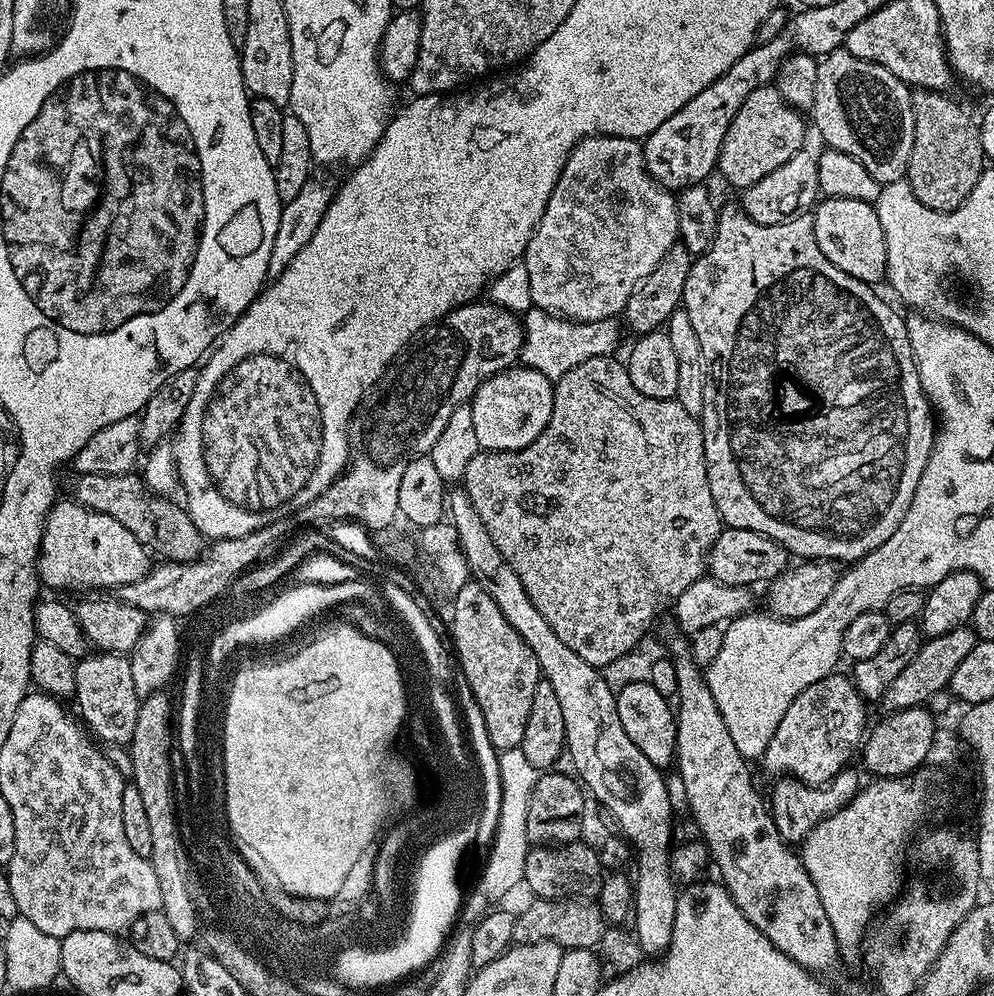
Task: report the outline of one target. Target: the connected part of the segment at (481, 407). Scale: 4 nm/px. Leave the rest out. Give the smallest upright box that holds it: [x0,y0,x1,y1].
[470,366,554,452]

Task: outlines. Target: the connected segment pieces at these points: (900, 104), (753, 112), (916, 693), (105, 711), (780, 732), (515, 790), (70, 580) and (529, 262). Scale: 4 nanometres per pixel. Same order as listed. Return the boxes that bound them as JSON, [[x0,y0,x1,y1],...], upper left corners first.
[[810,46,914,185],[719,88,804,184],[878,626,978,713],[74,650,141,746],[762,674,869,786],[462,748,538,917],[40,499,150,590],[522,136,680,324]]

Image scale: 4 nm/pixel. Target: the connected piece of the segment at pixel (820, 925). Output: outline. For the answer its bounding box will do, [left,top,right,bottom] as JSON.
[674,651,842,974]

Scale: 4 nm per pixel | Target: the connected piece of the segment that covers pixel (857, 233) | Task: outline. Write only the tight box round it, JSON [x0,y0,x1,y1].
[811,196,888,286]

